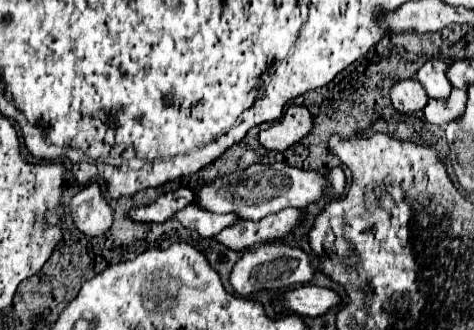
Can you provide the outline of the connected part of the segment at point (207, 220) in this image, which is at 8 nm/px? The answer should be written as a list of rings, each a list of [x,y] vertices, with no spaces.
[[[190,205],[182,211],[178,211],[174,215],[174,219],[178,219],[184,227],[196,229],[200,233],[200,237],[214,237],[222,229],[226,229],[238,221],[238,217],[234,217],[234,213],[216,215],[216,213],[210,213],[208,209],[198,209],[198,205]]]

